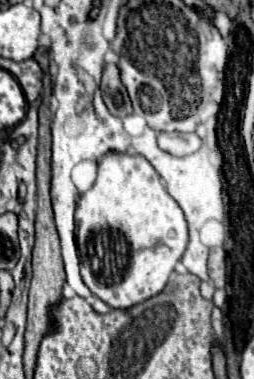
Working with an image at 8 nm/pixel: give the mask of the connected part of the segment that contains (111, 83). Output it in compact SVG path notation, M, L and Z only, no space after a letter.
M106 64L104 76L102 76L102 94L104 102L108 104L110 112L118 118L132 114L132 104L128 98L128 92L120 80L120 72L116 64Z

